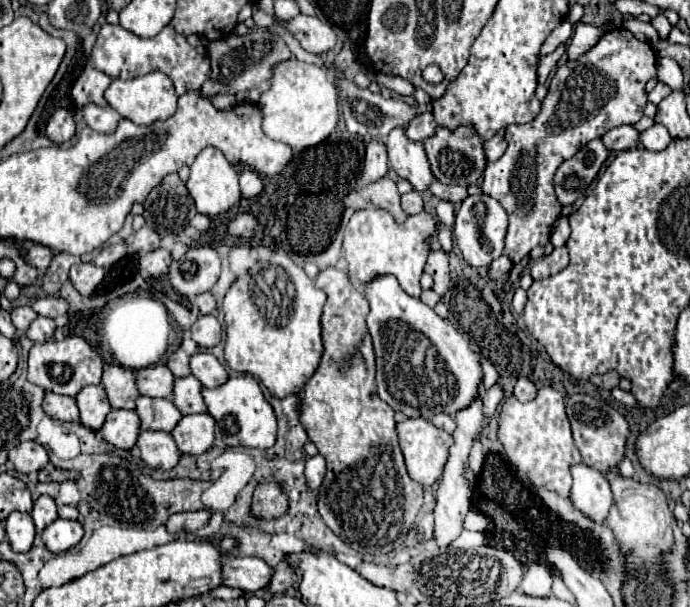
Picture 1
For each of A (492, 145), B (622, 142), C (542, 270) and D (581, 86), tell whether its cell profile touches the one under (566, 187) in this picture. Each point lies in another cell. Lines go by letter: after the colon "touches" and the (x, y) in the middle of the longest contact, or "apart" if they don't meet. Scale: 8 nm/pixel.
A: apart
B: touches (603, 145)
C: apart
D: touches (561, 164)

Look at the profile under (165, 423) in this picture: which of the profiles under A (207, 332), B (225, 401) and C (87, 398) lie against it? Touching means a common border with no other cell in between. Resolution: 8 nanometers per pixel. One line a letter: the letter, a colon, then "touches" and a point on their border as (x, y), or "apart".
A: apart
B: apart
C: apart

